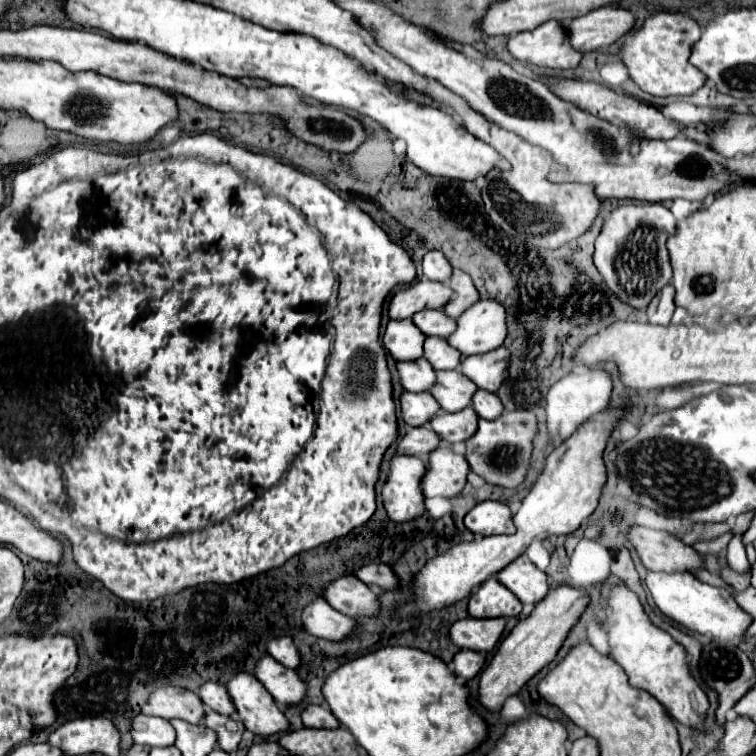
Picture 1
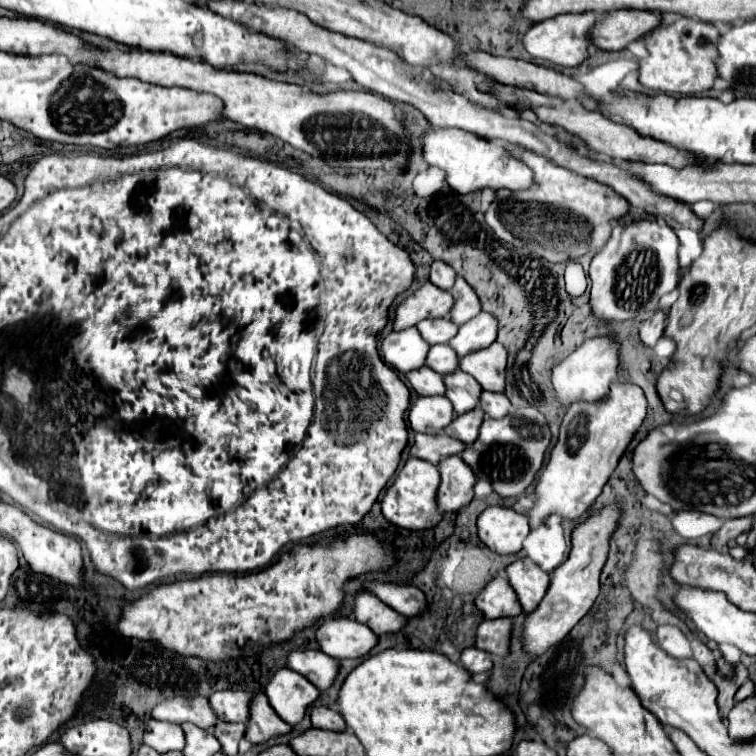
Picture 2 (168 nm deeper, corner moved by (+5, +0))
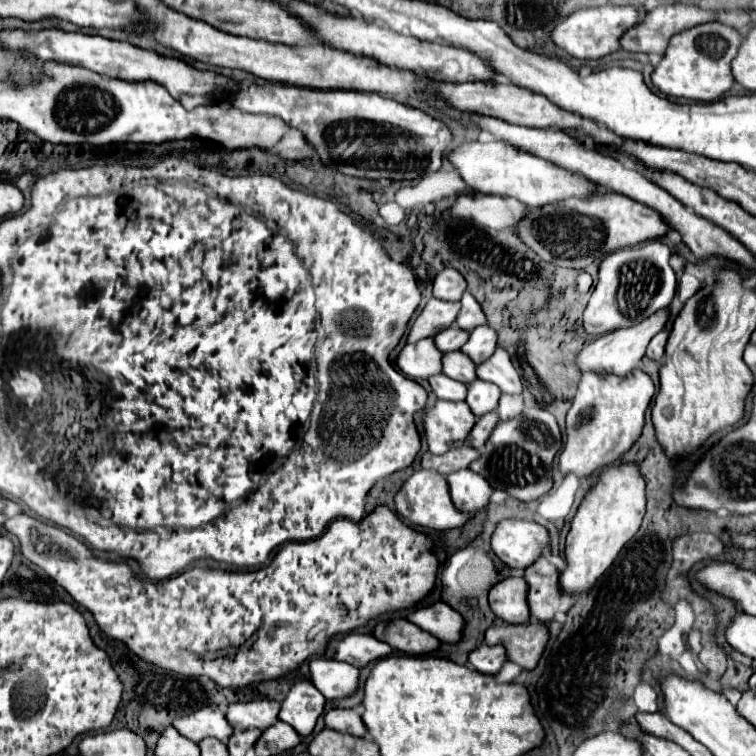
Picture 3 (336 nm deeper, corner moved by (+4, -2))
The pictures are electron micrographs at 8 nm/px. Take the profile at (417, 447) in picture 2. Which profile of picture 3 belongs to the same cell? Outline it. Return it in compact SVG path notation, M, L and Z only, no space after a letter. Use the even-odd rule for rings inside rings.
M461 446L461 448L451 448L449 452L441 454L441 456L433 456L429 452L423 454L421 466L425 470L435 470L439 474L451 474L455 470L463 470L467 468L475 458L479 458L479 450L471 448L471 446Z

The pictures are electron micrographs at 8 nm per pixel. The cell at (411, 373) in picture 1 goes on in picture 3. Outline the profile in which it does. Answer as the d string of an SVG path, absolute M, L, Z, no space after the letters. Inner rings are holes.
M445 374L429 378L429 384L431 384L433 392L437 394L437 398L441 398L441 400L459 402L459 400L465 400L465 396L467 396L467 386L463 382L457 382L457 380L445 376Z

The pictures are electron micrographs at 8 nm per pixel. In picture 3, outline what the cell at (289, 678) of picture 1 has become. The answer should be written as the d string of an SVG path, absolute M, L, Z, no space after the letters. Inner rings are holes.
M297 682L281 702L279 720L291 724L299 736L309 736L325 710L325 696L309 682Z

